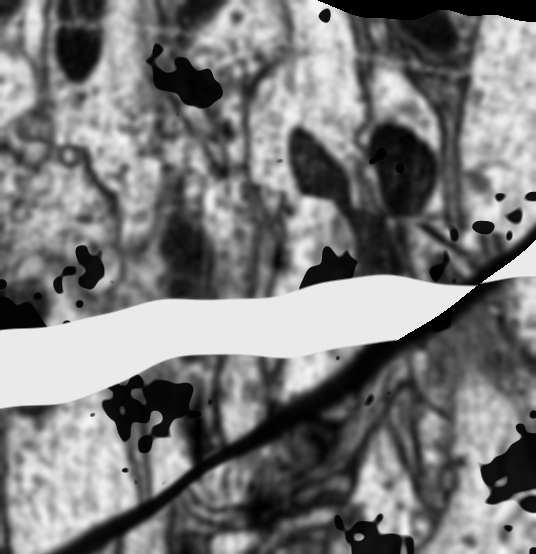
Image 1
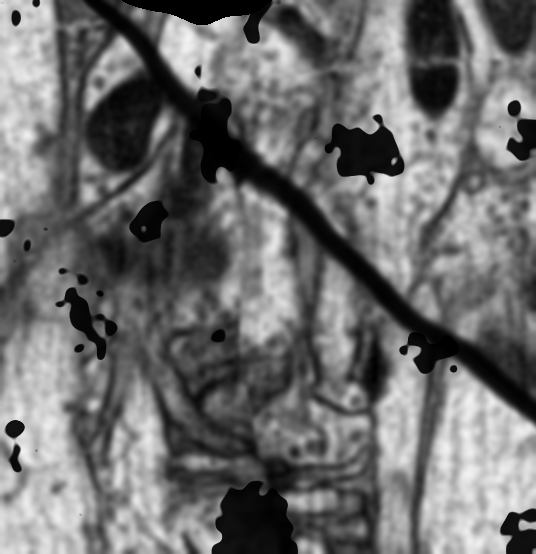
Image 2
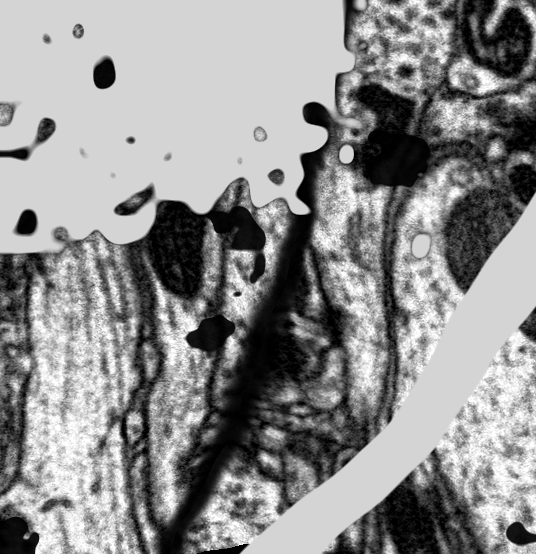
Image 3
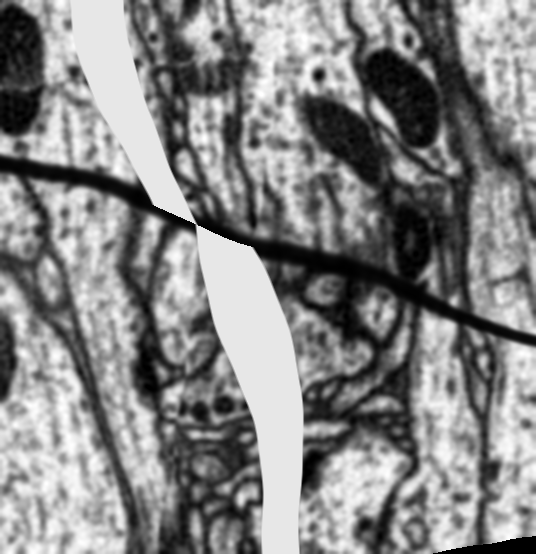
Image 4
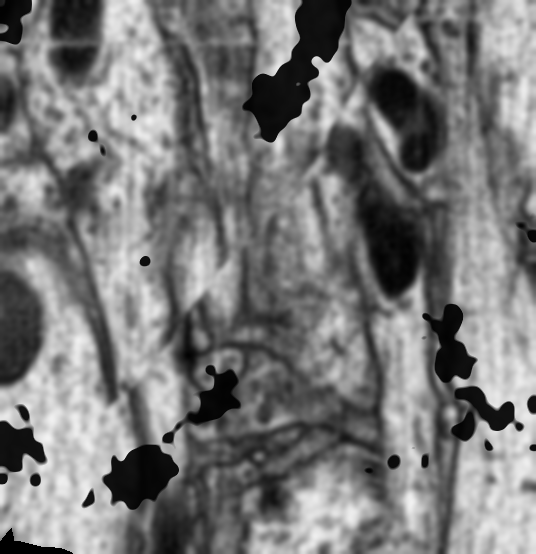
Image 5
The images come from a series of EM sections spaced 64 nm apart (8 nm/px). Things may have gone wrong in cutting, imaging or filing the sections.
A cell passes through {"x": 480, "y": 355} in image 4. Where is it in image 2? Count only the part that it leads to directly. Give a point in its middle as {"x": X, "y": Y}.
{"x": 85, "y": 430}

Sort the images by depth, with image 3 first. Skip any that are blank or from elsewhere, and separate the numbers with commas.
3, 5, 4, 2, 1

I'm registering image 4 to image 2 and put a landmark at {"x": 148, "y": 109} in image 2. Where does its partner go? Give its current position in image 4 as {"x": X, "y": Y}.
{"x": 388, "y": 94}

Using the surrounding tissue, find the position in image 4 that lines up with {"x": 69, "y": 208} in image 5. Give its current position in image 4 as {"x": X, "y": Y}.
{"x": 38, "y": 215}

